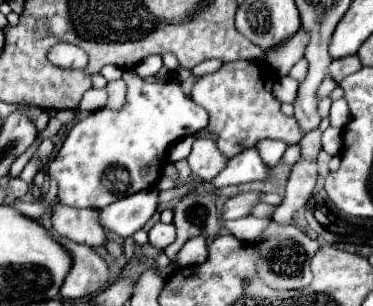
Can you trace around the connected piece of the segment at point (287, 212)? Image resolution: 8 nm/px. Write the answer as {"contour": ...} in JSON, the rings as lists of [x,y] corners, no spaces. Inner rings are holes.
{"contour":[[[298,160],[292,166],[290,172],[290,180],[286,186],[286,198],[284,202],[276,208],[276,212],[272,214],[272,220],[280,222],[280,224],[290,224],[292,214],[306,204],[306,200],[310,198],[314,186],[318,180],[318,162],[316,160]]]}

